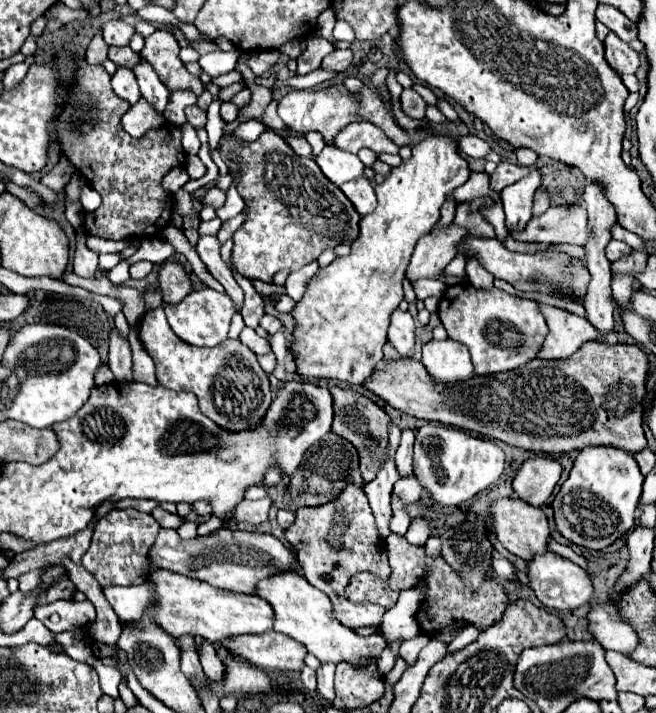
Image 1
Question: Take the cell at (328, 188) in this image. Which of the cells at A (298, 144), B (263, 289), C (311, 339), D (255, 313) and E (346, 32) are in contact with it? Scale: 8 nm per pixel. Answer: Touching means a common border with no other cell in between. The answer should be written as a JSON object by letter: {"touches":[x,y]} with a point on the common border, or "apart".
{"A":{"touches":[293,150]},"B":{"touches":[262,281]},"C":{"touches":[358,229]},"D":{"touches":[244,276]},"E":"apart"}

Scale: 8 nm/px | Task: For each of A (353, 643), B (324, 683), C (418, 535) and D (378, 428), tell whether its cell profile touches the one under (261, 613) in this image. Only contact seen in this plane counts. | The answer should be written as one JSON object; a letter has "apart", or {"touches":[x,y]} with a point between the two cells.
{"A":{"touches":[268,605]},"B":"apart","C":"apart","D":"apart"}

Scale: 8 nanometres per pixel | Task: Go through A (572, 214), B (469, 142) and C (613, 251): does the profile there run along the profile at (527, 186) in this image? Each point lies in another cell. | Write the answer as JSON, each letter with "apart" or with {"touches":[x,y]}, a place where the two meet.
{"A":{"touches":[521,229]},"B":"apart","C":"apart"}

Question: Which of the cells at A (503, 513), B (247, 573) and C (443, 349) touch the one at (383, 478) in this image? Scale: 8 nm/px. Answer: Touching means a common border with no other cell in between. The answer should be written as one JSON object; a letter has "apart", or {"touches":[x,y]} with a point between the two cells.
{"A":"apart","B":"apart","C":"apart"}

